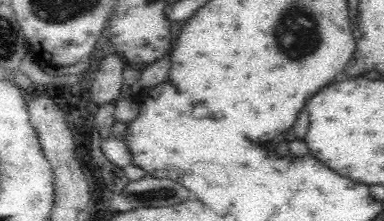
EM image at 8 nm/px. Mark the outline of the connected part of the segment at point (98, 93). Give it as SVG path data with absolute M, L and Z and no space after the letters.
M116 51L106 55L96 68L94 82L91 88L91 97L96 108L100 103L110 105L115 102L120 93L120 85L123 85L122 78L125 73L124 57Z

